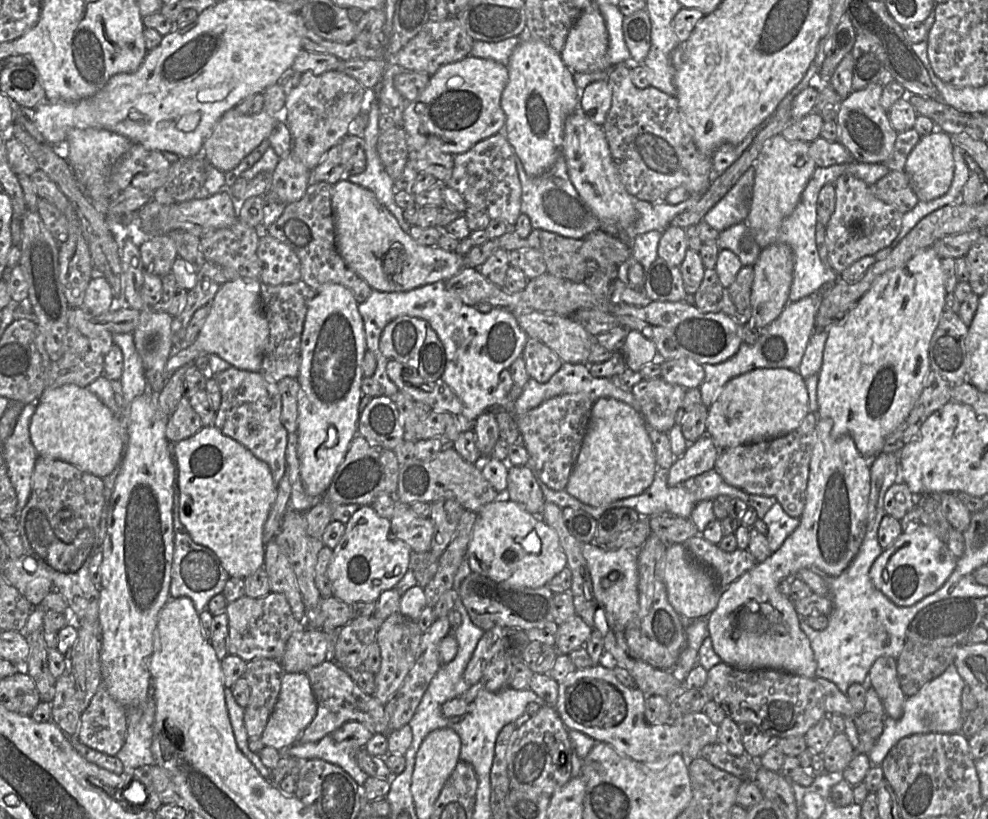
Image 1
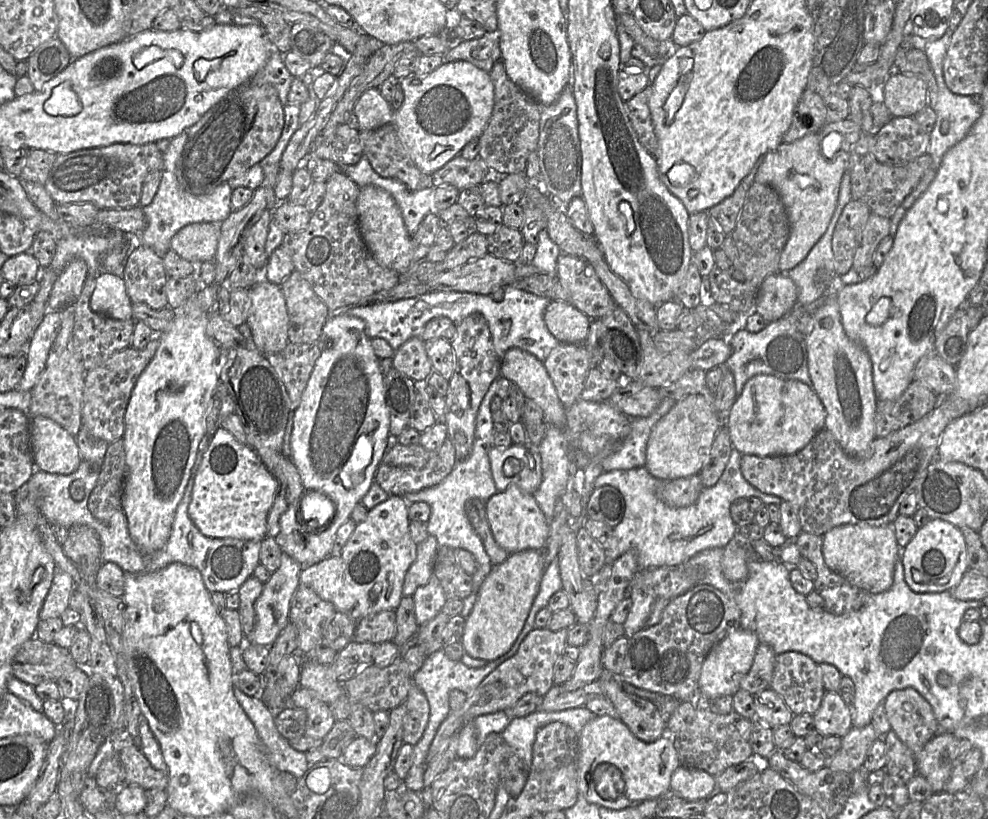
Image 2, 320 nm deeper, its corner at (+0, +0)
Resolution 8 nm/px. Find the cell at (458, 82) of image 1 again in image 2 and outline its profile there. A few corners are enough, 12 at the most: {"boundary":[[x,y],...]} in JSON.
{"boundary":[[467,61],[397,81],[391,122],[432,175],[479,138],[494,107]]}

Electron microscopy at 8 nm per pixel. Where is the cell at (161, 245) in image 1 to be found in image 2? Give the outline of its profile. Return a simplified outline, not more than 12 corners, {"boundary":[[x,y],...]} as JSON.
{"boundary":[[244,86],[183,132],[181,189],[206,195],[275,148],[283,107]]}

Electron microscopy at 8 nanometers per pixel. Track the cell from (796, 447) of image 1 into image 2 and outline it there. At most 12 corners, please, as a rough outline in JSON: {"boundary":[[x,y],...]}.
{"boundary":[[944,399],[848,454],[827,430],[791,455],[742,455],[745,480],[803,532],[892,525],[946,426]]}

